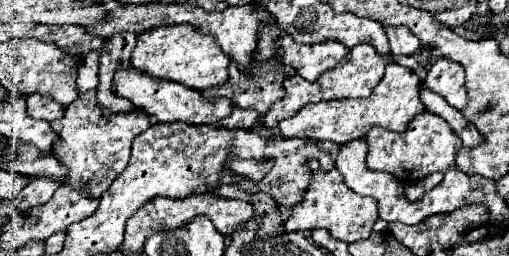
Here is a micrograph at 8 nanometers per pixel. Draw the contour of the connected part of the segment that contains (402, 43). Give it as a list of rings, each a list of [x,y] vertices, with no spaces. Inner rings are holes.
[[[386,25],[386,35],[390,39],[390,47],[392,53],[396,55],[414,55],[420,49],[420,41],[414,33],[410,33],[408,27],[394,27],[394,25]]]

